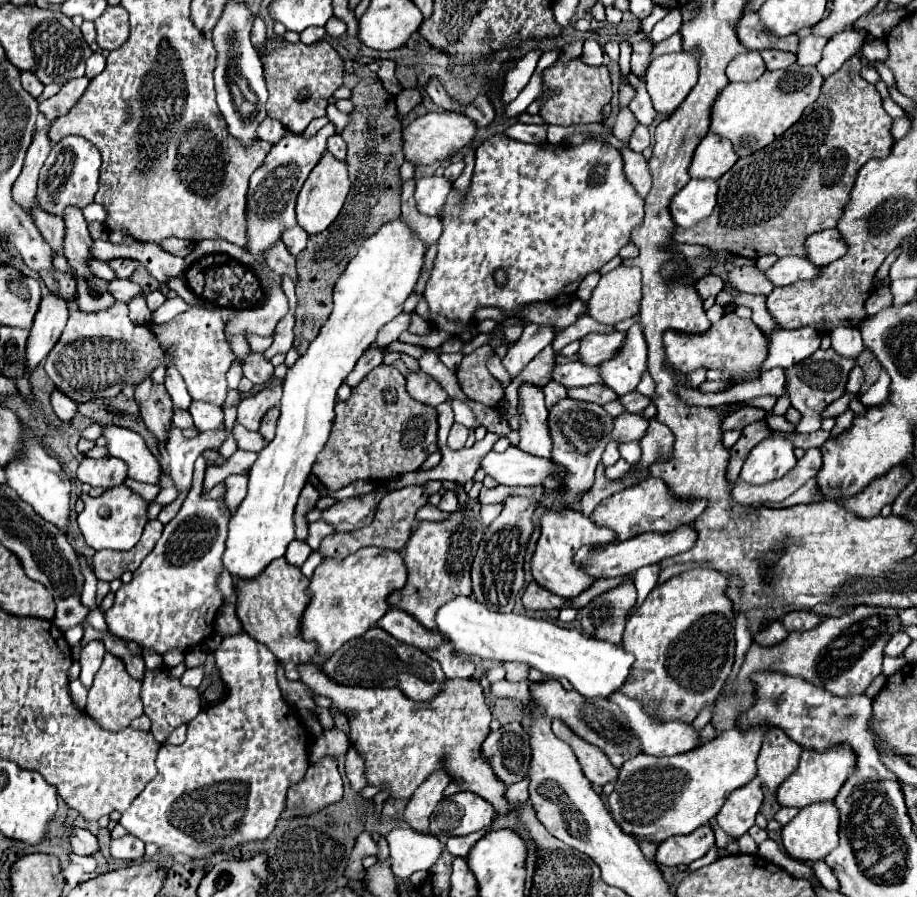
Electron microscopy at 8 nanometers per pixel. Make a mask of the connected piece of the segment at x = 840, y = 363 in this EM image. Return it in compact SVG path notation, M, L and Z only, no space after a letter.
M817 350L811 358L785 370L785 376L789 380L791 404L793 404L793 408L797 408L803 414L801 422L797 424L797 432L817 432L821 428L819 414L823 412L823 408L827 404L831 404L833 400L837 400L845 394L847 376L849 376L851 368L855 366L855 360L851 360L851 358L823 358L823 360L829 362L829 366L819 368L819 350Z

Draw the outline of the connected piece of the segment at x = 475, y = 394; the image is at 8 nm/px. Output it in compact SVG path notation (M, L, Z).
M481 346L467 354L463 362L457 368L457 378L461 384L461 390L471 398L487 406L499 406L503 398L503 388L499 386L499 380L489 374L485 368L485 360L493 354L491 346Z

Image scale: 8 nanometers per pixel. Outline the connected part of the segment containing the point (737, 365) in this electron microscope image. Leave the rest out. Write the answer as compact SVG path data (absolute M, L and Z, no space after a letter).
M735 312L725 314L717 324L707 330L707 334L665 334L663 346L667 360L679 374L691 374L693 370L721 370L725 374L723 382L727 388L757 380L761 376L761 366L767 358L767 336L751 318L739 318Z

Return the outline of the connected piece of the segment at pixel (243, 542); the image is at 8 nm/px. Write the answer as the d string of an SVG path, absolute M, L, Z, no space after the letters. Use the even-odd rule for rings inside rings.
M401 220L387 222L379 228L379 232L371 238L367 238L357 252L357 256L349 262L347 270L339 276L333 292L333 312L325 326L321 328L319 336L309 344L307 352L299 356L299 360L287 370L285 382L283 382L283 398L281 398L281 416L277 422L277 434L275 438L259 452L259 458L249 470L249 492L245 500L239 504L237 512L229 520L229 536L225 544L223 554L223 566L231 572L235 578L255 578L259 576L265 566L281 558L289 546L289 542L295 538L295 524L293 524L293 510L297 504L297 498L307 484L307 478L311 476L311 468L315 464L317 454L327 444L327 438L331 434L331 426L335 420L335 404L337 404L337 390L347 378L347 374L353 370L361 354L373 344L379 328L387 322L391 322L397 314L403 312L403 302L413 292L413 286L419 278L419 270L423 264L425 244L411 232L411 228Z

